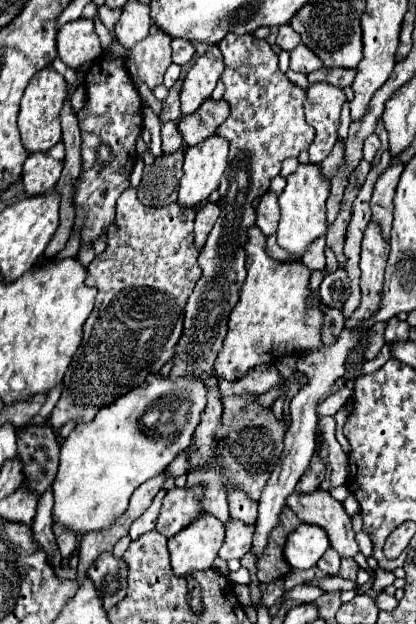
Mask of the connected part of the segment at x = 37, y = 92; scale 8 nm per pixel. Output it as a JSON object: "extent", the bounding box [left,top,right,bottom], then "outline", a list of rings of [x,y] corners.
{"extent":[19,66,69,152],"outline":[[[45,66],[39,70],[33,80],[29,82],[23,100],[21,100],[21,112],[19,112],[19,130],[25,150],[31,152],[47,152],[61,140],[61,124],[59,124],[59,112],[63,108],[63,102],[67,100],[69,86],[65,78],[53,68]]]}

